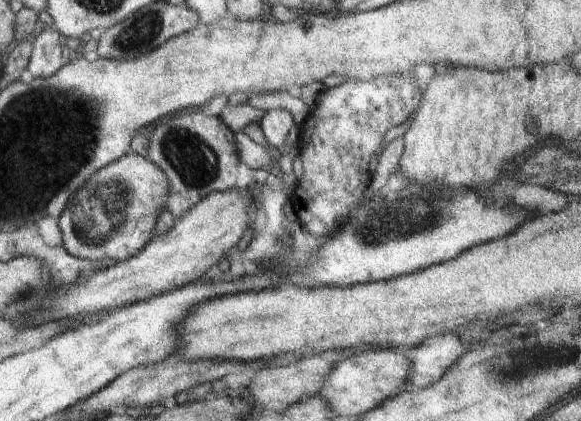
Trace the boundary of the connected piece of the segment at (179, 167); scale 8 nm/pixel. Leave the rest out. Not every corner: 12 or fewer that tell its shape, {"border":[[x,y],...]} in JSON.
{"border":[[166,116],[146,158],[168,176],[182,219],[234,187],[241,162],[220,118]]}

